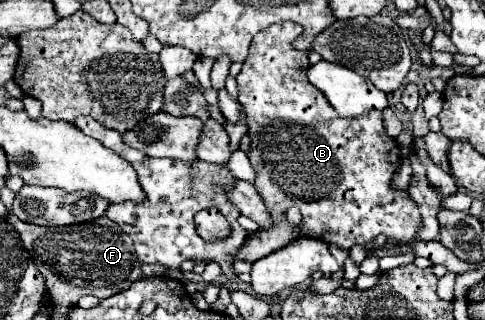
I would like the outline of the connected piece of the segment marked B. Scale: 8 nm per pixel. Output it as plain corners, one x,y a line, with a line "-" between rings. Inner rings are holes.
292,21
274,23
268,29
260,31
250,45
250,53
242,65
242,71
236,77
238,83
238,101
244,107
248,117
248,133
252,137
250,145
250,163
256,171
254,187
260,193
266,209
270,211
272,225
268,229
252,231
244,243
236,249
232,259
258,261
278,249
284,249
288,243
300,237
314,237
328,245
338,245
340,249
350,249
362,245
366,249
374,247
376,235
386,235
386,249
410,245
416,241
416,235
422,227
420,209
410,199
408,191
396,189
392,179
400,167
402,155
396,139
388,137
382,121
382,111
368,113
364,117
344,119
324,101
324,95
308,81
306,67
308,51
294,49
294,41
302,35
302,25
-
298,207
302,213
300,229
294,229
286,221
286,209

